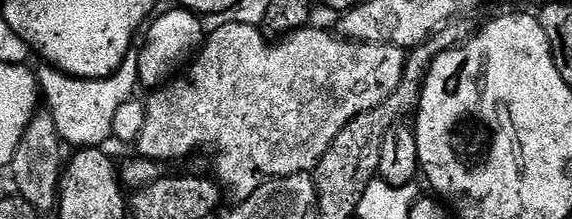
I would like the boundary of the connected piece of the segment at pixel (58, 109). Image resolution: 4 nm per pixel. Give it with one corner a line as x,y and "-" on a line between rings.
131,49
127,57
123,57
119,69
115,69
115,73
108,75
106,79
74,79
72,75
62,74
56,67
41,67
35,73
39,91
46,108
55,117
56,129
59,131
62,144
69,146
70,143
70,148
80,149
101,147
105,142
110,142
113,139
115,113
119,110
119,105
134,98
136,91
133,90
138,90
139,87
137,51

